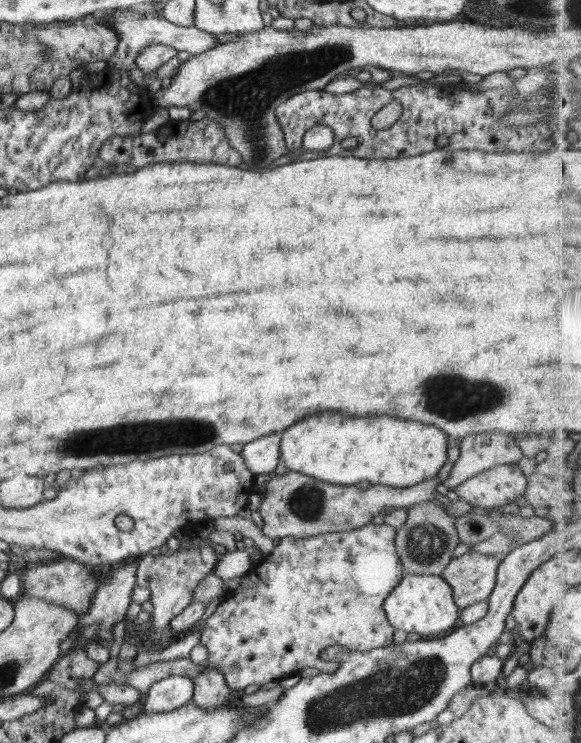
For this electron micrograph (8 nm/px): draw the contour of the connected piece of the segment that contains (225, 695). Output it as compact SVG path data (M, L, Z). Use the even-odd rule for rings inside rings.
M211 663L204 665L207 666L207 669L193 679L194 695L192 695L192 702L194 705L202 709L214 710L236 703L238 699L233 699L232 689L227 686L221 670L211 666Z

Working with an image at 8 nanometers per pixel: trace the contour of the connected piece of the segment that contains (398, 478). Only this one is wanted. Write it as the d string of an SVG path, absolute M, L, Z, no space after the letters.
M318 412L285 428L280 435L279 451L286 468L335 485L370 482L394 488L410 487L437 476L447 460L448 435L441 428L390 416L350 418L338 412Z

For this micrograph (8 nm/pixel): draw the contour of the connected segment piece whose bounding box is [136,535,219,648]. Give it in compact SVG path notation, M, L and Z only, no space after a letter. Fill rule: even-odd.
M192 535L187 536L181 541L179 549L172 552L164 549L162 555L158 557L151 555L143 556L136 568L136 584L140 587L148 588L152 593L150 594L150 601L152 605L154 605L154 612L146 626L146 630L151 645L154 644L154 646L158 646L158 648L168 647L170 643L173 642L173 632L170 630L170 622L192 603L192 595L194 595L196 586L204 579L204 576L208 576L214 571L214 567L216 567L216 563L218 563L219 555L216 554L216 550L214 546L211 545L209 539L205 537L205 545L193 548L189 547L191 546L191 537Z

